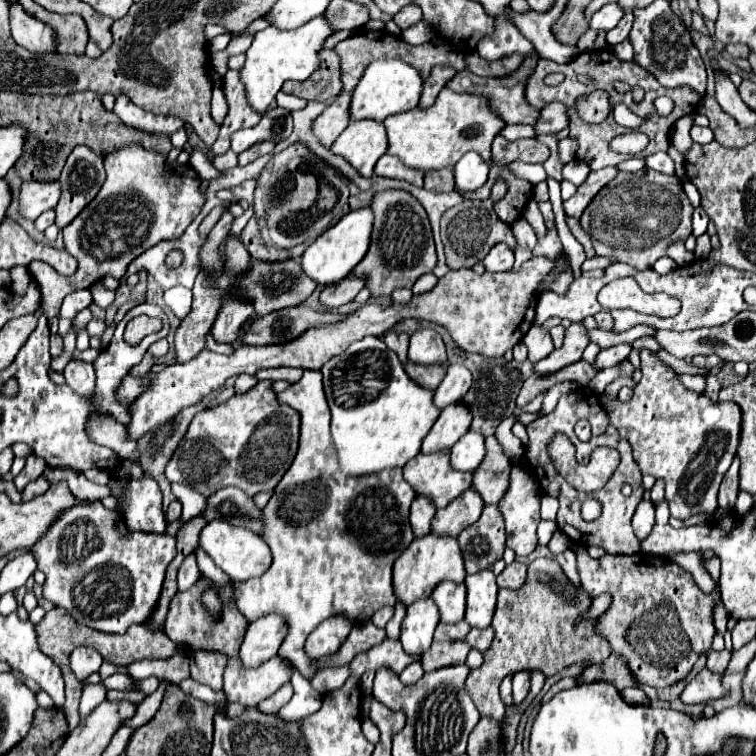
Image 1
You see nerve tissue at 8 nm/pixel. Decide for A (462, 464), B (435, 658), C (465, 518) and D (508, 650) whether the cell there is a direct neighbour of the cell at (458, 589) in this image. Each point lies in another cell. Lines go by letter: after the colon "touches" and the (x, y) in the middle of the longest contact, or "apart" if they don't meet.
A: apart
B: apart
C: apart
D: apart

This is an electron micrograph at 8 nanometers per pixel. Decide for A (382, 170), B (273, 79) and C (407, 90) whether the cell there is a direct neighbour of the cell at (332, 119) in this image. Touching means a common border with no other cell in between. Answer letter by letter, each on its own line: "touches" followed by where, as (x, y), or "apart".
A: apart
B: apart
C: touches (349, 107)

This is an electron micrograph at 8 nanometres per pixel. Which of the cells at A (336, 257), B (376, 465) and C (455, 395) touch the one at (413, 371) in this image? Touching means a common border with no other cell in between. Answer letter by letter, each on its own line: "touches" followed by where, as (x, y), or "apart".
A: apart
B: touches (415, 380)
C: touches (443, 378)

